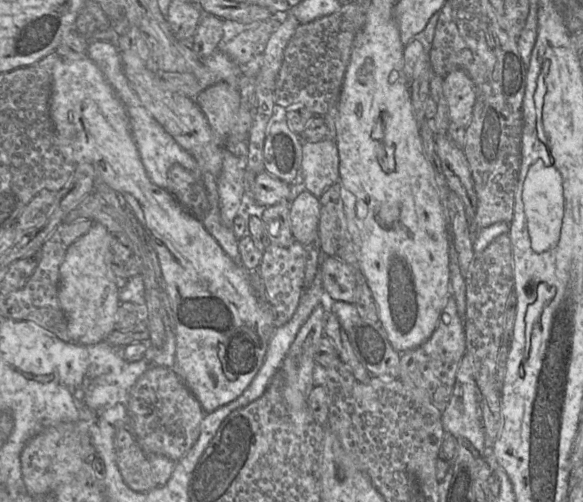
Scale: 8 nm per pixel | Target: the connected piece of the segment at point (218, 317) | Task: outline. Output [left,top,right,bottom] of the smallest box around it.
[50,57,277,413]

